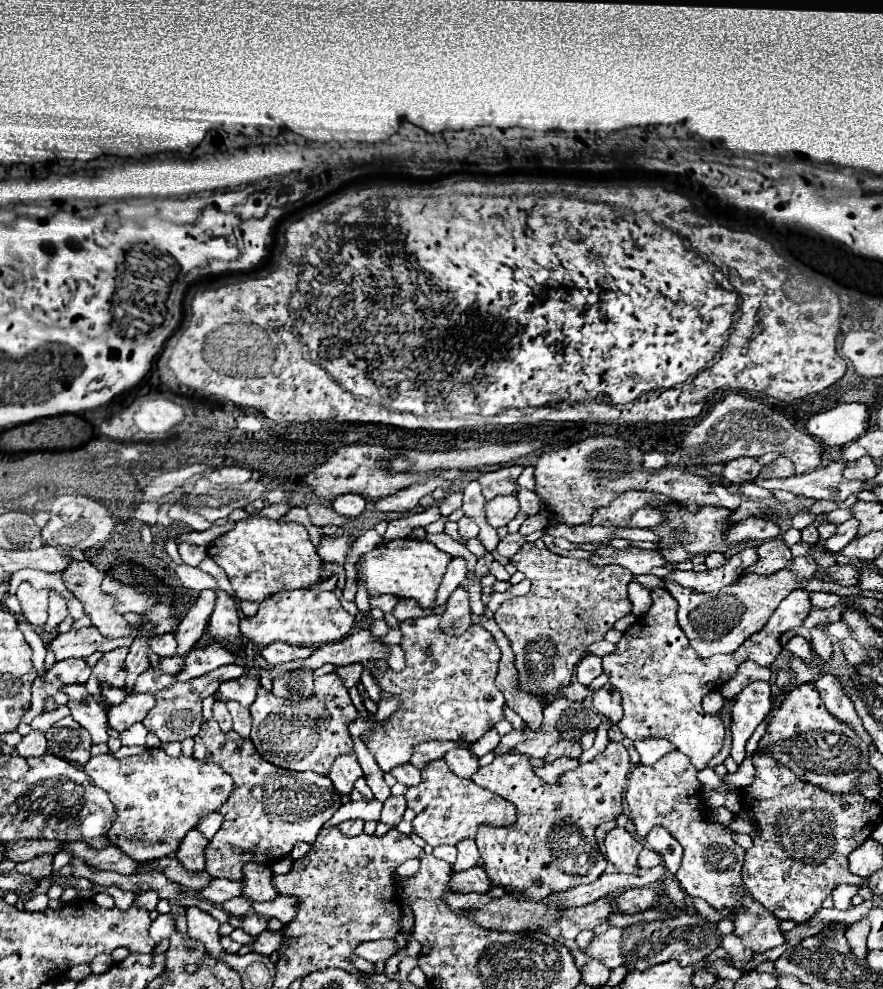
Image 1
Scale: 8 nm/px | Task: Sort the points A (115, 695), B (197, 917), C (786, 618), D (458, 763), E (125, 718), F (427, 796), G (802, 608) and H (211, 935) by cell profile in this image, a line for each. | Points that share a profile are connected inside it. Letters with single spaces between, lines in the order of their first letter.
A
B H
C G
D
E
F

